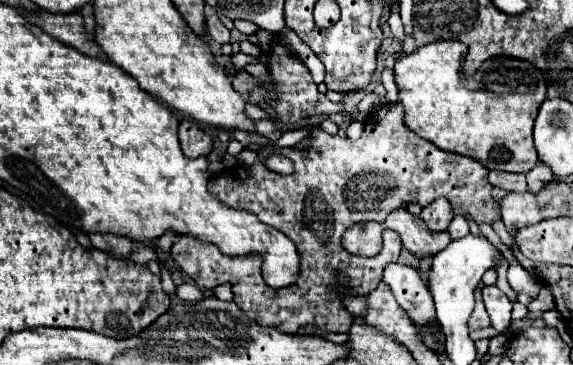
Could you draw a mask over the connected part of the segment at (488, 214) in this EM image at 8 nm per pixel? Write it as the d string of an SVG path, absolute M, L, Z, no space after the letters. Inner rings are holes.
M401 103L383 105L379 111L369 113L365 119L365 131L357 141L351 141L351 139L345 139L339 135L329 135L321 127L311 129L309 137L313 139L313 143L309 143L301 149L263 147L257 153L259 161L253 167L229 169L229 171L221 173L219 177L213 177L207 185L209 193L213 197L217 197L223 205L255 213L259 219L267 221L267 225L285 233L297 245L297 253L299 253L301 263L299 263L299 277L293 285L287 285L283 289L271 289L261 277L263 259L253 257L253 255L229 257L229 255L223 255L213 243L205 243L197 237L191 237L191 235L181 235L171 247L171 255L177 261L177 265L181 267L181 271L187 273L199 287L213 289L221 283L231 283L235 303L239 305L239 309L243 303L243 313L263 327L275 327L277 331L283 331L283 333L297 333L297 329L301 325L315 323L323 331L335 331L335 333L349 331L351 317L347 315L347 309L343 307L341 297L331 293L331 289L329 289L329 287L333 287L333 289L339 289L341 293L345 293L335 279L335 267L339 267L339 271L347 271L347 275L351 275L351 283L355 283L355 291L369 291L371 287L379 285L379 281L383 277L383 267L391 261L397 261L399 251L401 251L399 235L395 231L385 229L383 231L383 249L379 251L379 255L375 255L375 257L343 257L345 251L341 245L341 237L355 223L361 223L365 219L373 219L377 223L383 223L387 213L393 211L395 207L407 207L407 203L411 203L411 201L421 203L421 207L425 207L427 203L435 201L437 197L449 199L451 207L457 215L469 213L475 219L475 223L491 223L491 221L499 219L499 203L491 197L493 187L487 181L489 169L471 157L465 157L459 153L447 153L447 151L435 147L431 141L421 139L411 129L407 129L407 125L403 121ZM271 155L281 155L281 157L291 159L295 165L295 171L291 175L279 175L279 173L269 171L265 161Z

